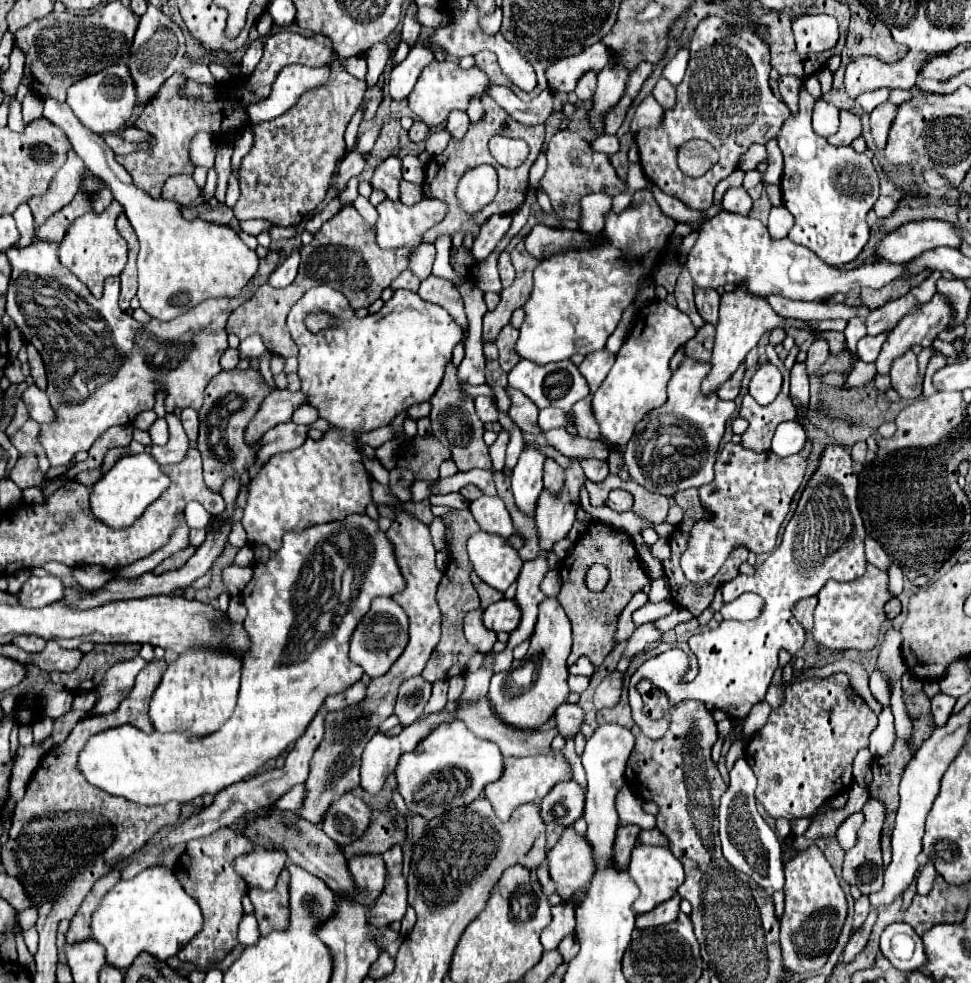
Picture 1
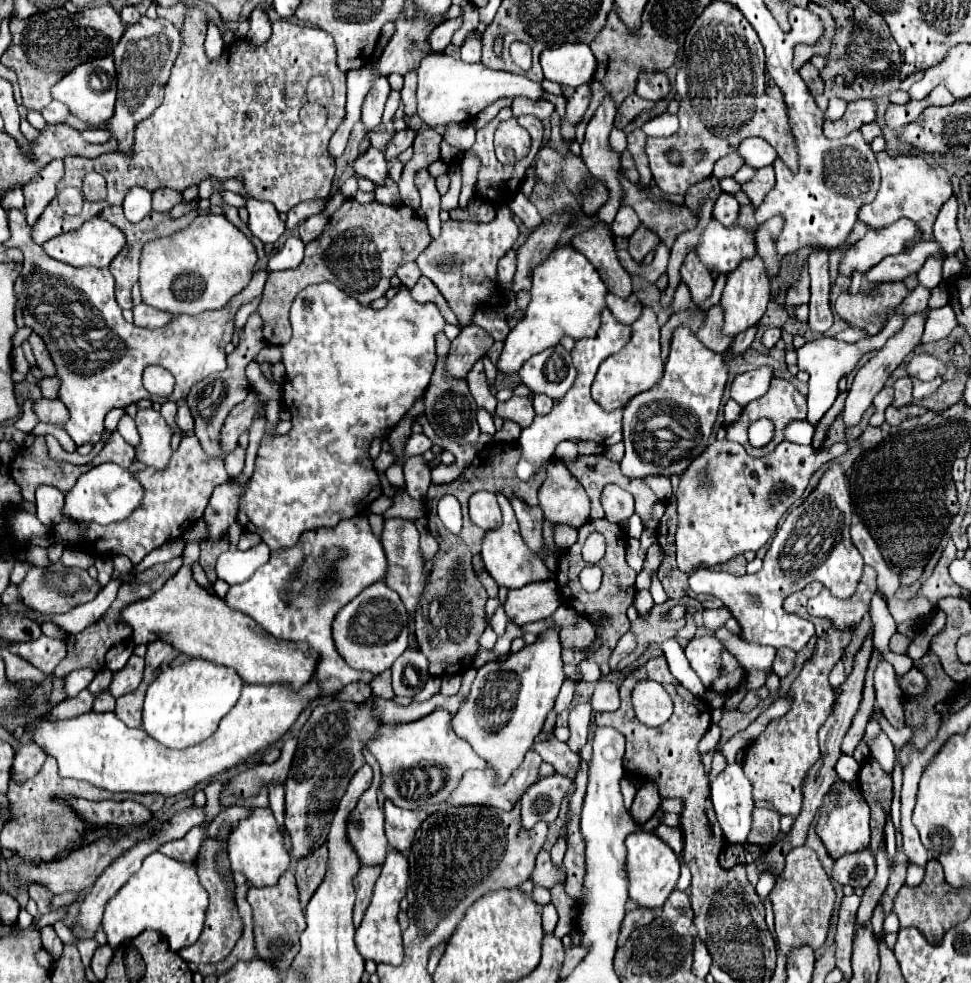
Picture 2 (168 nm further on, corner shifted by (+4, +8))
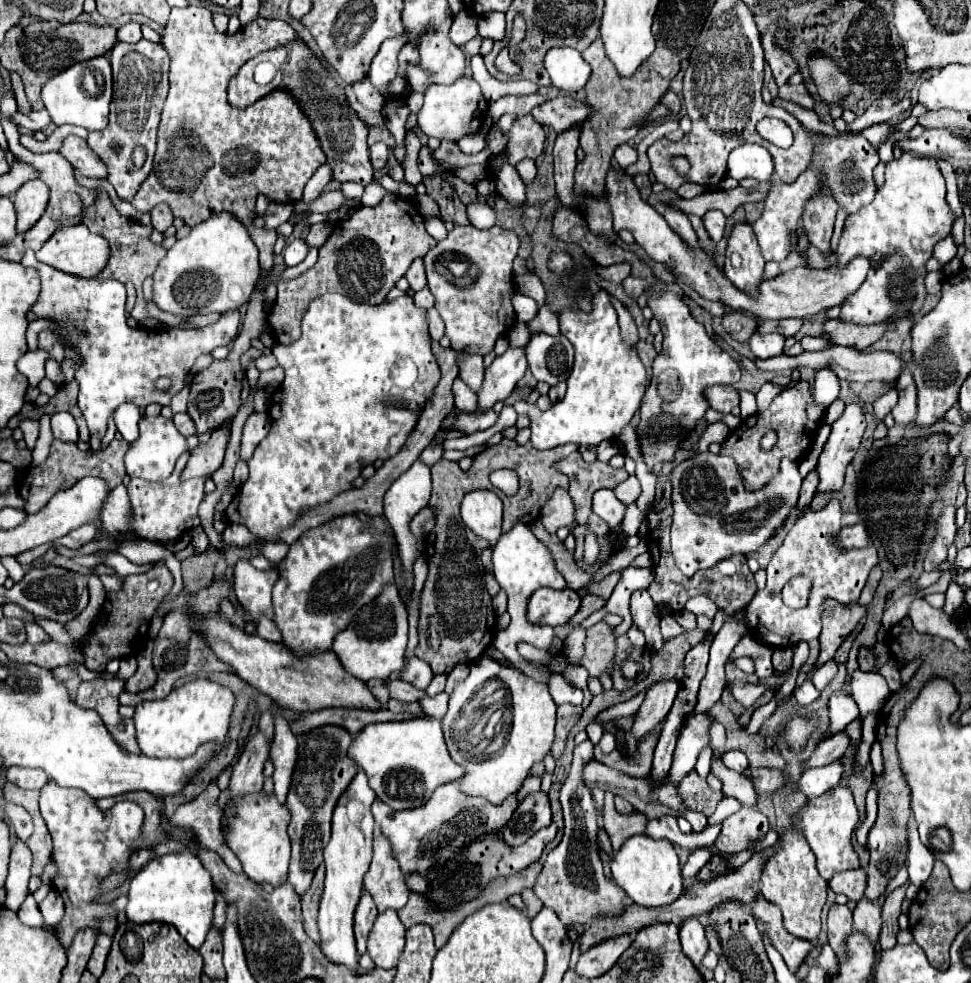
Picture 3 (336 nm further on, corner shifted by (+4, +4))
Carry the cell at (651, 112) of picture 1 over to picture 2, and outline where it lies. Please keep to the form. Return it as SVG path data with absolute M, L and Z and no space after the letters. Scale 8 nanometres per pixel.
M665 111L665 113L657 115L657 117L647 119L641 125L641 129L645 131L645 135L651 135L651 137L669 137L679 129L677 115L671 115L669 111Z

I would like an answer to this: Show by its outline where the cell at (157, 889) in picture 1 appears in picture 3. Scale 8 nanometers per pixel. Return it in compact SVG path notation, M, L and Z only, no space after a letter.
M189 851L167 853L151 859L133 877L129 887L127 919L133 923L149 923L149 921L171 923L177 927L177 931L185 937L185 941L193 949L199 949L211 929L213 907L215 907L213 877L203 867L199 857Z

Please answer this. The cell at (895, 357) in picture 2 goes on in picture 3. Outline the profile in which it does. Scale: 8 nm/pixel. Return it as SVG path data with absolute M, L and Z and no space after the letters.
M847 405L843 415L831 425L831 437L817 463L817 493L835 493L843 487L845 469L859 449L865 431L865 415L859 405Z

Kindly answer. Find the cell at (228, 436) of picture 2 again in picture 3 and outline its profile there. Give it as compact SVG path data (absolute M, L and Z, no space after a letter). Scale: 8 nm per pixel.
M221 427L215 429L207 441L199 443L199 447L191 451L191 457L183 469L183 479L211 477L223 465L227 435L229 427Z

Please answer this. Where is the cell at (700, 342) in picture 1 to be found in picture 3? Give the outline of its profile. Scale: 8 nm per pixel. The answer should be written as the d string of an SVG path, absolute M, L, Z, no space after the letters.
M729 313L723 317L723 327L731 333L733 339L737 341L747 341L761 325L761 319L749 317L745 313Z

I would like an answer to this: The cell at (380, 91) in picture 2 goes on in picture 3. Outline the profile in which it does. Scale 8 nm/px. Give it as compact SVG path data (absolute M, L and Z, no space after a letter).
M405 32L393 39L387 39L381 45L379 53L375 55L375 61L371 63L371 71L369 71L369 79L377 89L383 89L391 79L397 77L397 67L399 67L397 53L407 43L407 32Z

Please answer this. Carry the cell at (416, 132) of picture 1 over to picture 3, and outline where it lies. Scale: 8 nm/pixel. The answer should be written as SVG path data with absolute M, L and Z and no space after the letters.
M375 143L369 147L371 153L371 165L375 171L381 171L387 165L387 157L389 157L389 147L385 143Z

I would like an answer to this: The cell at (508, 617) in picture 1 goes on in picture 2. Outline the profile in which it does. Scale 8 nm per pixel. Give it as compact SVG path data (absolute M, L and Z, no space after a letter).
M535 581L509 591L503 609L511 623L525 625L551 617L561 603L563 599L555 581Z

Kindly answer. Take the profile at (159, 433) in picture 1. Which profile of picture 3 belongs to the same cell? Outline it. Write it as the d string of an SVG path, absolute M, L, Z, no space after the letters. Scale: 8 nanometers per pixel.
M143 415L139 421L139 437L131 443L127 457L125 457L127 475L129 477L143 477L147 481L163 481L173 473L175 461L187 451L189 451L187 439L175 429L171 419L165 419L161 415L157 415L157 417Z

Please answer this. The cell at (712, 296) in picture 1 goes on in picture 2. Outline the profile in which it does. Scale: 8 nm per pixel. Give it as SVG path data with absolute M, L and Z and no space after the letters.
M691 251L681 267L681 279L685 281L685 285L689 287L691 293L691 301L695 303L695 307L703 305L713 291L713 277L711 273L699 263L697 255Z

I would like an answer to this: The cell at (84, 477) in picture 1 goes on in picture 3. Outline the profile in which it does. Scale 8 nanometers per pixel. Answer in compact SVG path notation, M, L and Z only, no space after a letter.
M119 435L107 445L107 449L101 449L101 451L91 453L91 455L79 451L77 445L73 445L73 443L63 443L63 441L57 441L55 439L53 445L51 445L51 453L49 453L47 463L41 465L41 467L29 467L25 471L25 477L19 481L19 493L27 501L25 503L25 511L27 513L41 511L47 505L47 501L57 491L63 491L63 489L75 485L79 479L83 479L87 475L91 475L91 477L103 477L107 481L109 489L115 489L125 479L123 457L125 457L127 449L129 449L129 443L123 437L119 437Z

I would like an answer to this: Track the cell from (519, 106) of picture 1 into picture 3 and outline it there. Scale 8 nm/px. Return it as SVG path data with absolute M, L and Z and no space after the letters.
M559 95L559 97L535 107L531 111L531 115L541 125L553 127L555 133L565 133L567 129L581 127L583 121L587 121L587 117L591 115L591 107L587 107L581 101L571 99L567 95Z

